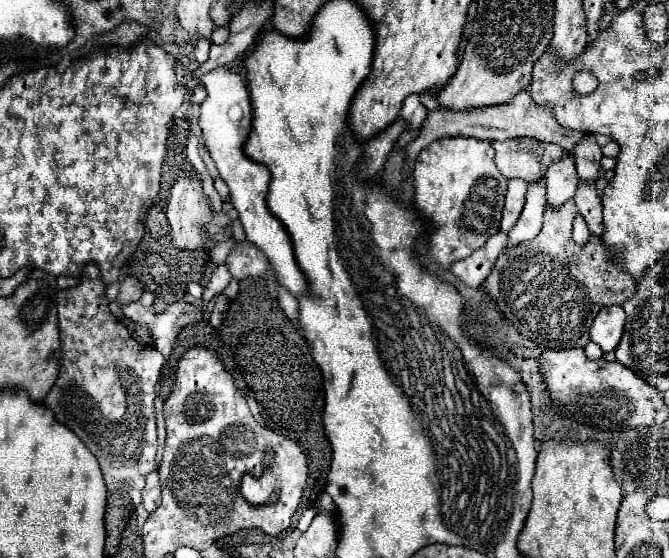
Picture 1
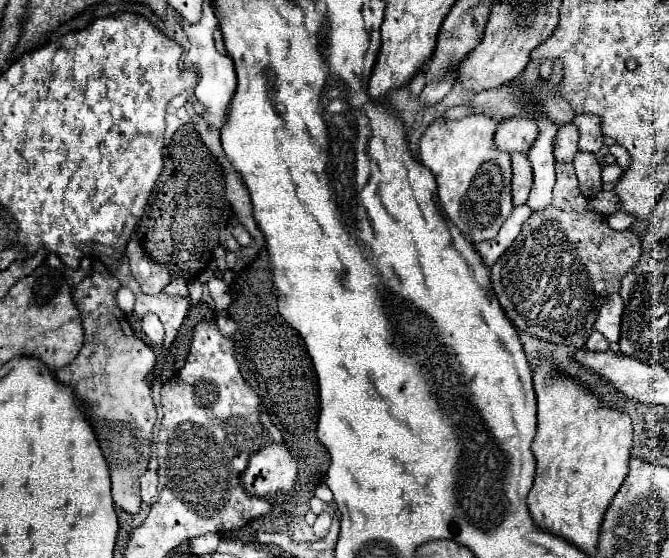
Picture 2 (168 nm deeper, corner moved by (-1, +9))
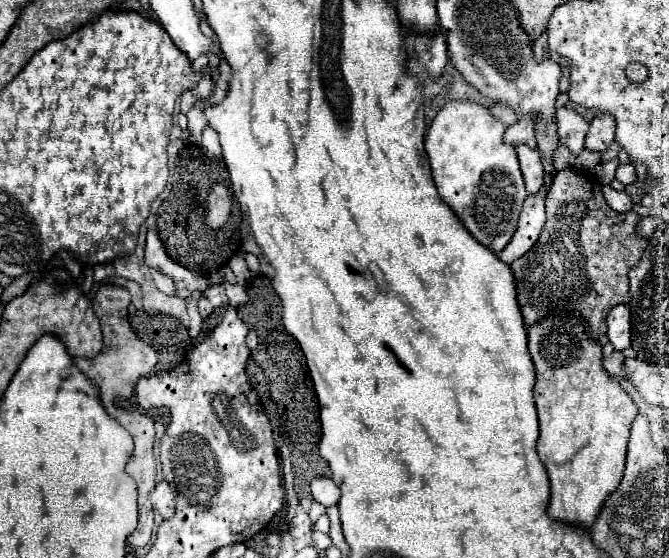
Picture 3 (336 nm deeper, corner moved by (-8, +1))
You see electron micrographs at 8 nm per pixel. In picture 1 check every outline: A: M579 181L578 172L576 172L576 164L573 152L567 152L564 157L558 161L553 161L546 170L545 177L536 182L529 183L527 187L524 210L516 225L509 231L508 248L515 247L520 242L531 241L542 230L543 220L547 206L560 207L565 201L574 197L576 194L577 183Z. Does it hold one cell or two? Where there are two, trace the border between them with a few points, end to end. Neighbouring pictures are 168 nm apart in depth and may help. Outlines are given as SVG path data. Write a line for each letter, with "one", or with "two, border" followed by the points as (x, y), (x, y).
A: two, border (545, 177), (546, 191), (547, 205)

